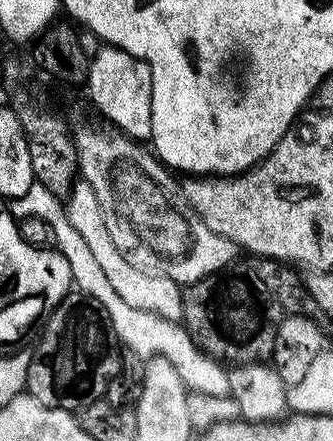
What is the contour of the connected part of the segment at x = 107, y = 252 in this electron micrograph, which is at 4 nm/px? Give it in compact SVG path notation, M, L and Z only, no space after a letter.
M80 181L74 189L69 193L66 202L67 216L71 224L73 224L75 230L83 236L85 242L87 242L89 249L96 261L99 263L105 276L109 278L109 283L116 290L117 294L121 296L129 304L129 306L136 307L137 310L151 311L155 315L159 315L163 319L174 320L176 322L182 321L182 316L185 316L185 310L183 314L183 296L181 293L180 285L176 284L174 281L170 280L168 277L154 276L153 274L143 273L137 268L133 268L129 264L126 255L122 252L122 249L117 248L116 244L113 242L113 238L105 226L107 224L106 217L103 217L97 207L97 200L95 192L89 186L86 181Z

